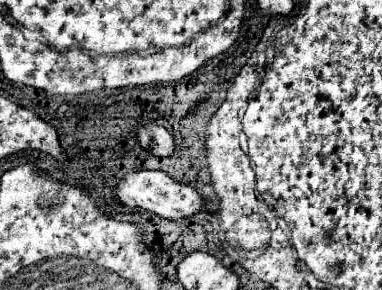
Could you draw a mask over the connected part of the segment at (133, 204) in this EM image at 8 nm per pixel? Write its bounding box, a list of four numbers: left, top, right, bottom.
[115,172,205,220]

